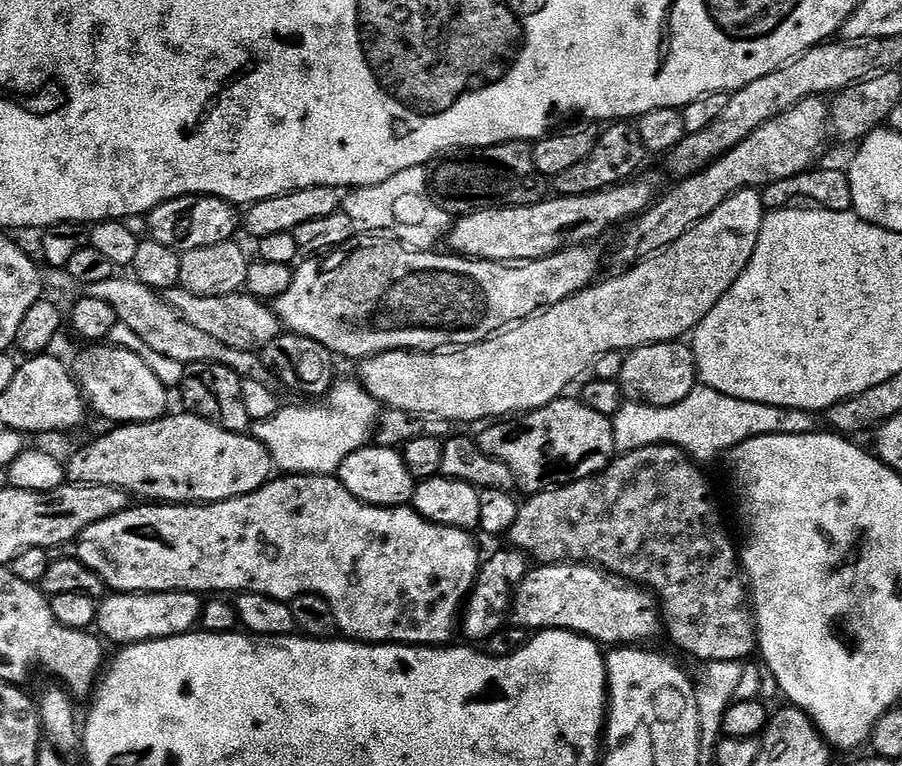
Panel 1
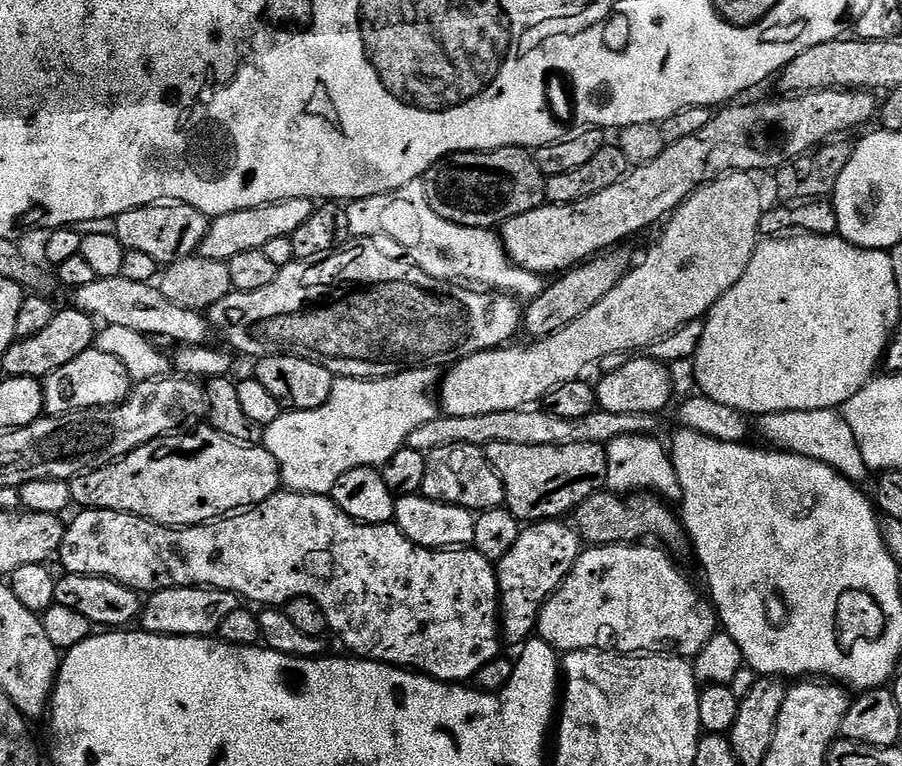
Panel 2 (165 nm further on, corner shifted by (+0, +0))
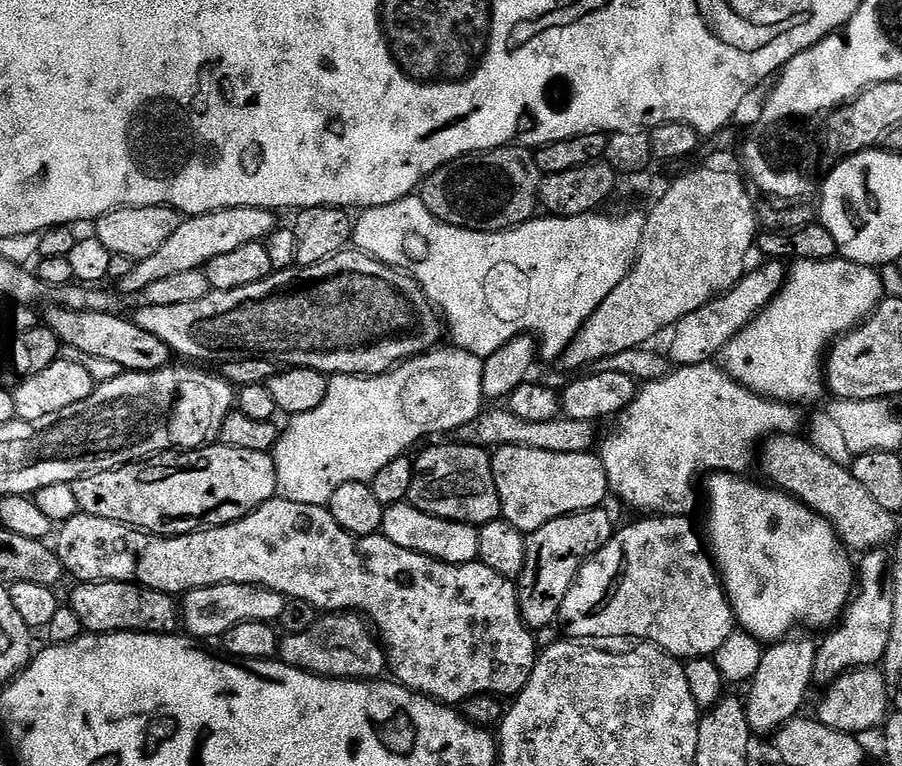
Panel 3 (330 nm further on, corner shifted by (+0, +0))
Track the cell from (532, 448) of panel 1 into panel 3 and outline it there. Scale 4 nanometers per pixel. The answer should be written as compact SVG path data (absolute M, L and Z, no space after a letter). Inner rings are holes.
M507 444L495 449L491 457L503 519L525 534L537 532L546 522L554 522L554 518L601 507L604 499L609 499L606 470L599 455L592 452L554 454L550 450Z

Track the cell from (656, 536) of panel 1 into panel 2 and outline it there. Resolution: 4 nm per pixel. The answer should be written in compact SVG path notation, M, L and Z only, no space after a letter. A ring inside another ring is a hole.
M601 490L577 506L574 513L574 527L592 546L634 544L653 540L673 553L689 551L690 537L685 531L681 517L677 513L675 516L672 508L673 505L669 501L643 490L635 494L617 494Z

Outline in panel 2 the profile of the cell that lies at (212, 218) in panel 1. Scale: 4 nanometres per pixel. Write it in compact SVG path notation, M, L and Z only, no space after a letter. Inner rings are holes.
M161 202L131 208L126 210L126 214L115 217L114 234L126 250L147 254L154 258L156 264L163 266L193 255L199 249L209 223L209 217L194 210L194 206L179 202Z

